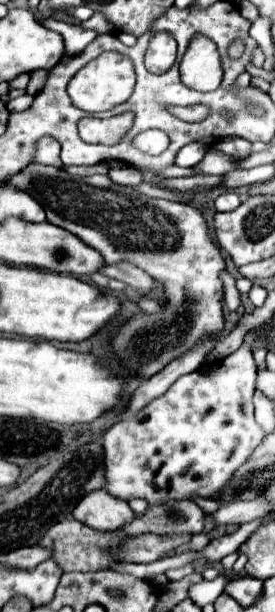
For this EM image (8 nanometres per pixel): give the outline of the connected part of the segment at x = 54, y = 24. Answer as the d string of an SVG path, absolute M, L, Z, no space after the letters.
M49 18L45 20L45 26L59 32L63 38L65 38L65 50L69 56L75 56L79 54L81 50L85 50L85 46L97 38L97 32L95 30L85 30L83 26L79 24L69 24L69 22L63 22L63 20L55 20L55 18Z

